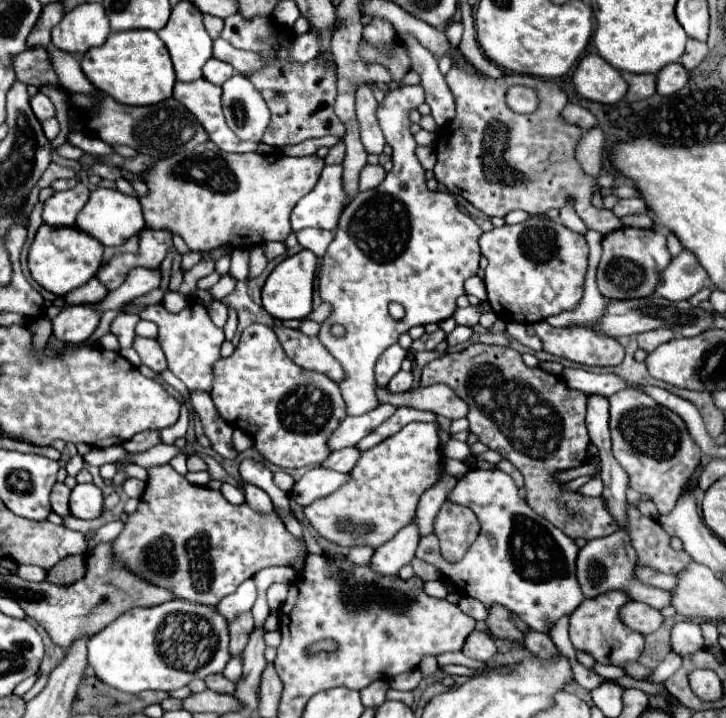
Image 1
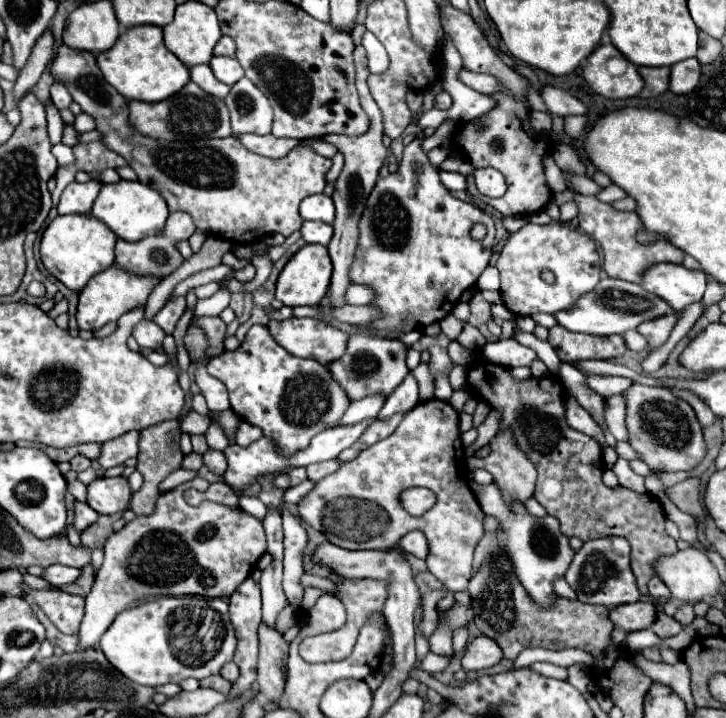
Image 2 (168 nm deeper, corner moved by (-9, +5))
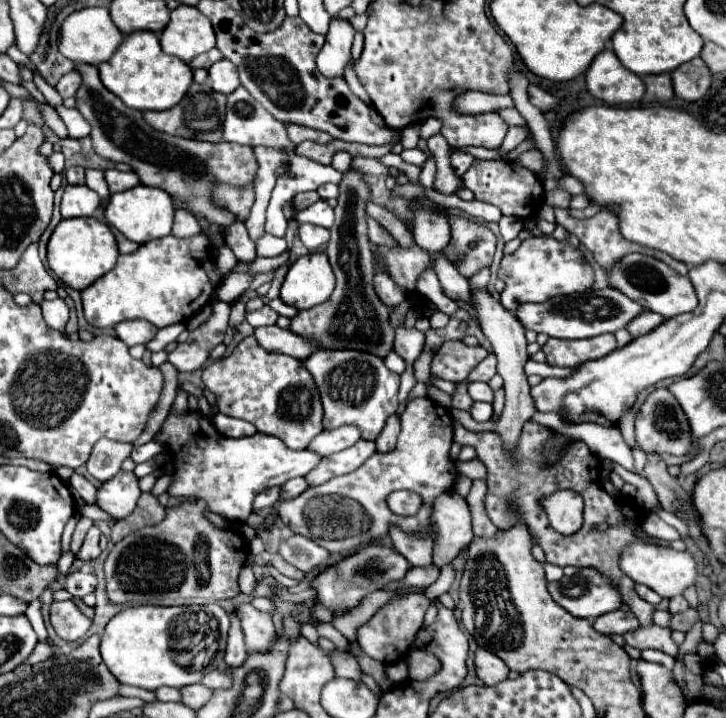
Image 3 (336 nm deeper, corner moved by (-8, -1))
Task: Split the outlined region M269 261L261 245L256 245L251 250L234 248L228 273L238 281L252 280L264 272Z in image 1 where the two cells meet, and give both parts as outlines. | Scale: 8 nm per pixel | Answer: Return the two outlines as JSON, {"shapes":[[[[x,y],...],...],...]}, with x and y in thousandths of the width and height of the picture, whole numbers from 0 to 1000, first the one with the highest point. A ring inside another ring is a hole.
{"shapes":[[[[353,341],[344,348],[344,382],[343,386],[348,387],[357,386],[368,372],[372,361],[366,358],[366,352],[360,341]]],[[[322,345],[314,380],[328,391],[344,390],[344,348]]]]}

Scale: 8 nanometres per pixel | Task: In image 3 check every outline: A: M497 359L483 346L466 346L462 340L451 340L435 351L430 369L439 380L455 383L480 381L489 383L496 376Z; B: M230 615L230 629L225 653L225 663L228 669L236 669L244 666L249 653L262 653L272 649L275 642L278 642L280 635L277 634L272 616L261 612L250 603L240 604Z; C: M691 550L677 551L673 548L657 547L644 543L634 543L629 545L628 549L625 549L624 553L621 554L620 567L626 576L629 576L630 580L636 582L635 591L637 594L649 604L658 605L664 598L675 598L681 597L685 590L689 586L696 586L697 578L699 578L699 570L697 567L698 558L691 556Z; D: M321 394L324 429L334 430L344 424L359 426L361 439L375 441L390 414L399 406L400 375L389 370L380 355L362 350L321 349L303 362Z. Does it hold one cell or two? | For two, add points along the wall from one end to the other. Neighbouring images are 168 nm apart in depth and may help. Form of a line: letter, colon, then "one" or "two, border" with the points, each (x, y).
A: two, border (489, 353), (468, 374), (468, 380)
B: two, border (235, 610), (240, 619), (244, 644), (248, 653)
C: two, border (636, 584), (648, 585), (663, 598)
D: one

